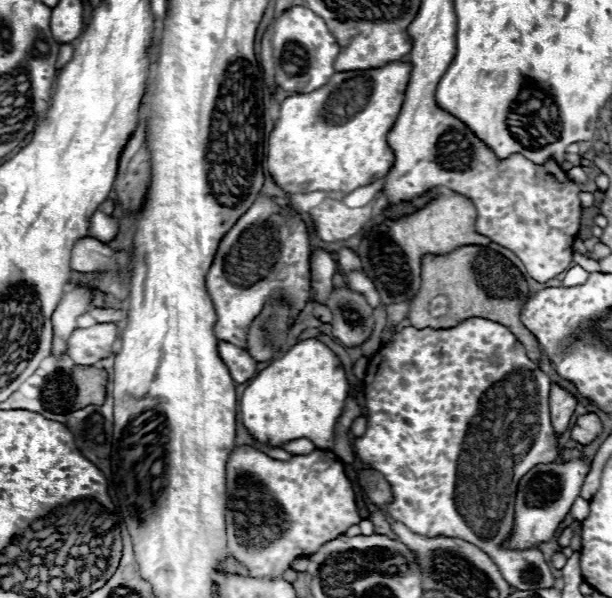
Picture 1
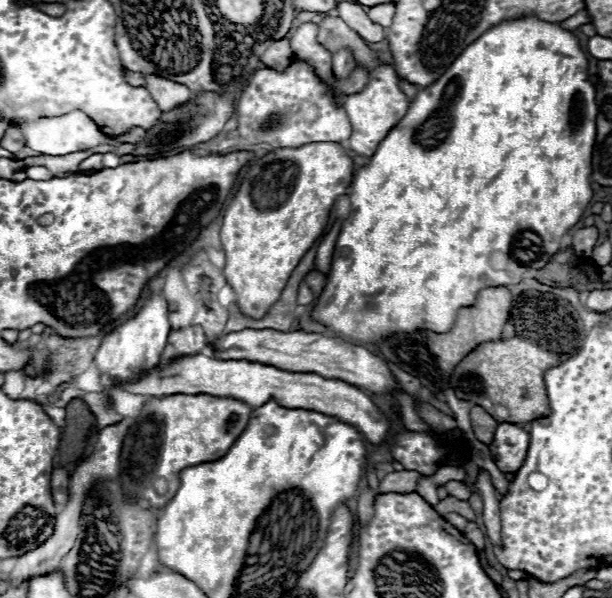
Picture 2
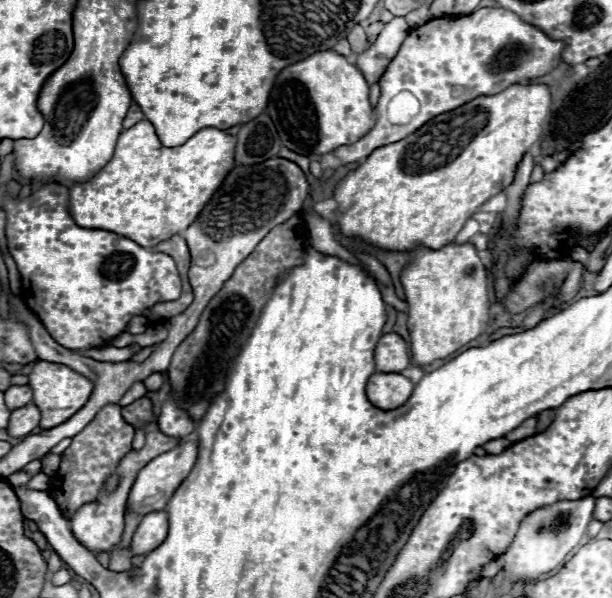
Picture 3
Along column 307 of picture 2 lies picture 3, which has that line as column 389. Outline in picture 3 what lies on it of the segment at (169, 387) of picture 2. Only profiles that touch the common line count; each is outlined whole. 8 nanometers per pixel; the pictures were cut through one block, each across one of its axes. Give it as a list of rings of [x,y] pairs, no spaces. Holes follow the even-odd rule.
[[[376,372],[370,376],[366,394],[370,402],[376,408],[382,410],[394,410],[402,406],[414,390],[414,384],[410,378],[402,374],[388,374],[388,372]]]

